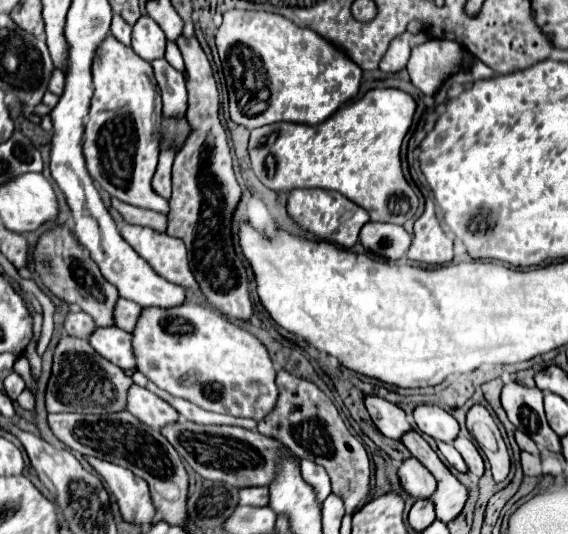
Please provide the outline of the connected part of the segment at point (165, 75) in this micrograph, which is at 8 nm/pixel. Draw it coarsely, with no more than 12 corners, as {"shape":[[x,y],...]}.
{"shape":[[164,58],[152,62],[164,116],[186,116],[182,72]]}

